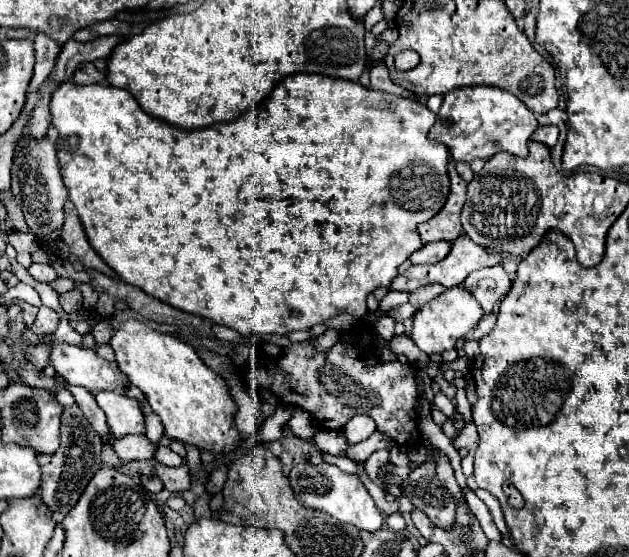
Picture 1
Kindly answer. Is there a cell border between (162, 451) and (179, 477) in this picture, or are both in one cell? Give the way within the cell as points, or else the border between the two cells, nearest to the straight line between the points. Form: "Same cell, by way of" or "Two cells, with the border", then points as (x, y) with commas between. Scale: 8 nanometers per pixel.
Two cells, with the border (156, 463), (165, 464), (165, 466), (170, 467), (179, 467), (182, 463), (185, 462)

